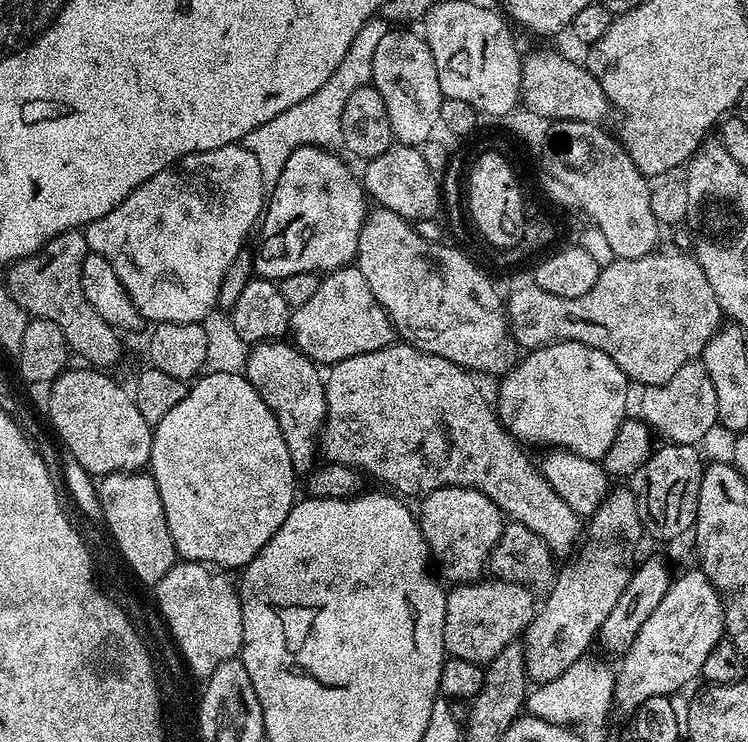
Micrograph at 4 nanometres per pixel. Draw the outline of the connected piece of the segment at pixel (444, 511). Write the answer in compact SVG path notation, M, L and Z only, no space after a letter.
M439 488L423 496L419 504L420 529L428 543L431 563L438 569L439 575L445 581L452 580L453 585L471 584L481 579L485 575L490 554L494 550L506 523L506 517L500 511L499 506L490 498L486 498L486 494L473 488Z

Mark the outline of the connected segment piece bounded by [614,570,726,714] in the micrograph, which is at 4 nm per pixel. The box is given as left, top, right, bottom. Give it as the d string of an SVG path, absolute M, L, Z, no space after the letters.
M699 570L684 572L675 577L666 598L658 602L654 614L646 618L642 630L634 642L623 653L624 660L615 669L614 704L617 709L628 714L655 696L671 697L672 692L684 688L692 679L697 679L702 670L702 662L710 655L710 650L725 639L724 601L716 585Z

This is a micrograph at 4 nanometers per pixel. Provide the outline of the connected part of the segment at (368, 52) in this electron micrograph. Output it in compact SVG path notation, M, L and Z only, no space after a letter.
M375 16L369 19L358 32L358 37L350 44L346 57L342 58L338 70L331 74L327 84L316 90L314 94L310 94L310 97L304 98L302 102L278 114L277 118L272 118L270 122L263 123L262 126L244 136L242 141L244 148L254 154L254 158L258 159L262 169L265 195L272 194L285 169L286 161L294 150L304 145L336 150L343 145L341 122L346 100L354 94L356 89L371 83L375 49L391 27L391 23L384 17Z

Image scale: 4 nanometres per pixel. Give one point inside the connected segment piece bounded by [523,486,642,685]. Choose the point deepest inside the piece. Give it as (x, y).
(570, 617)

